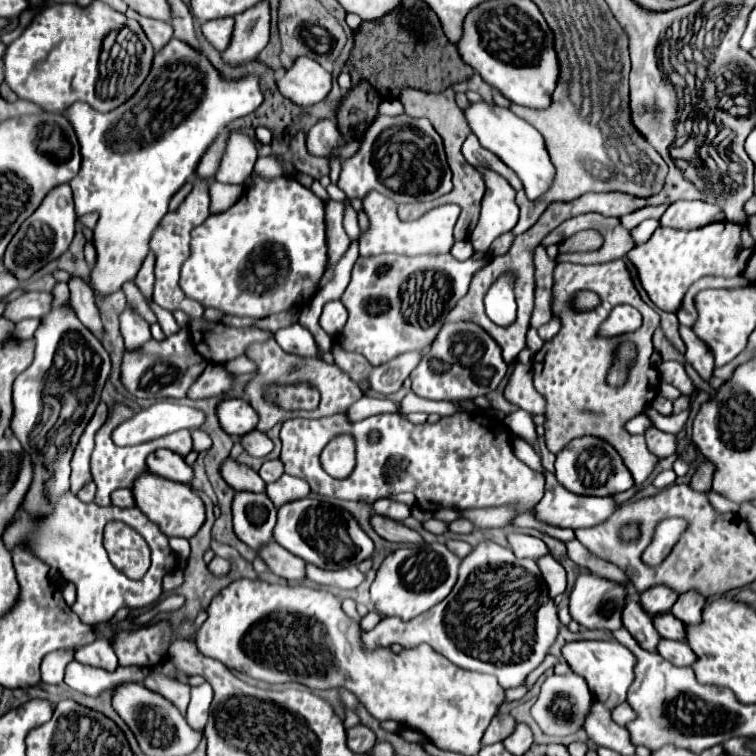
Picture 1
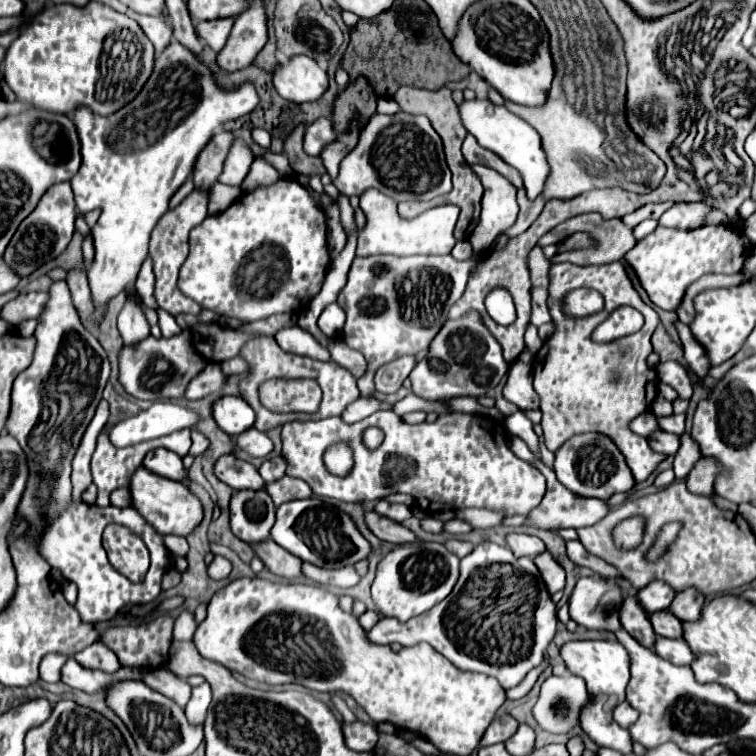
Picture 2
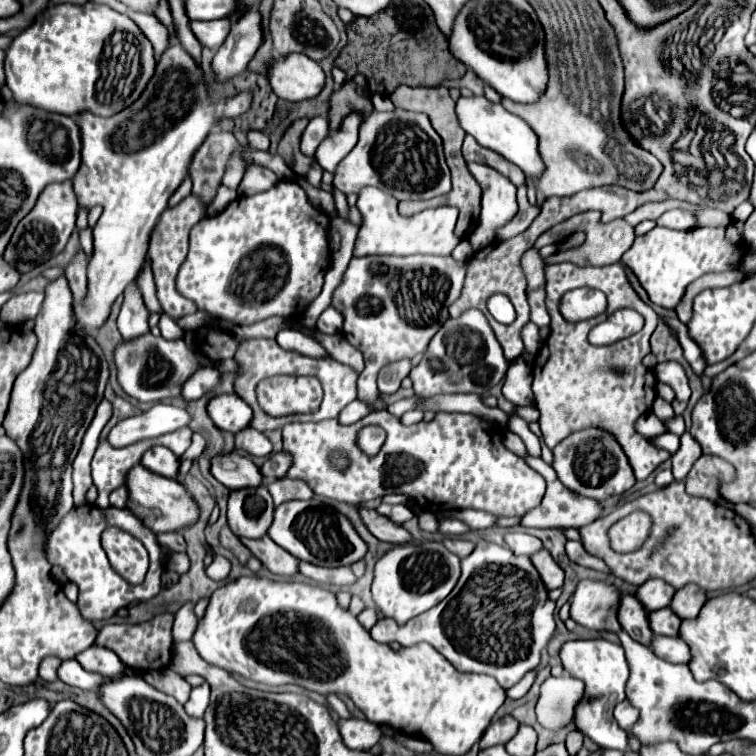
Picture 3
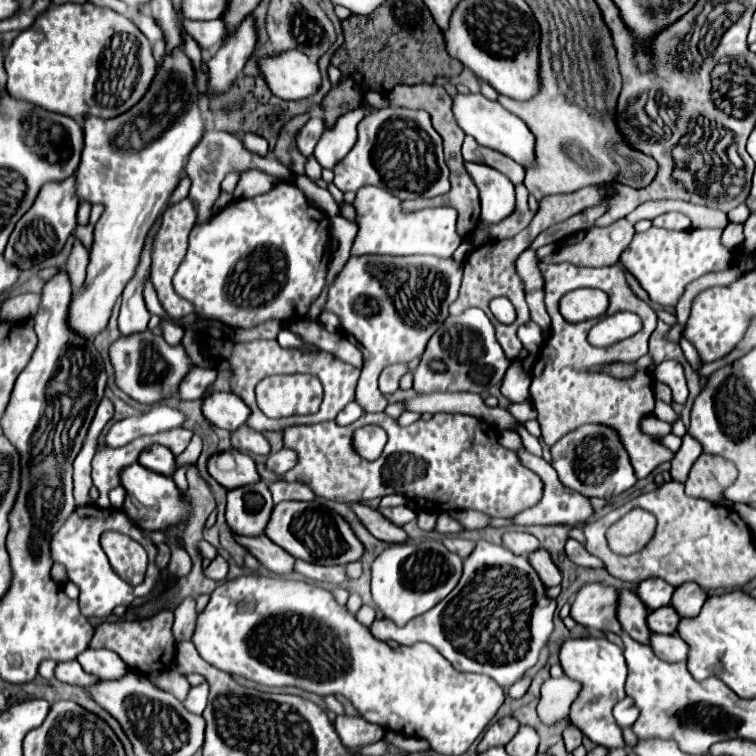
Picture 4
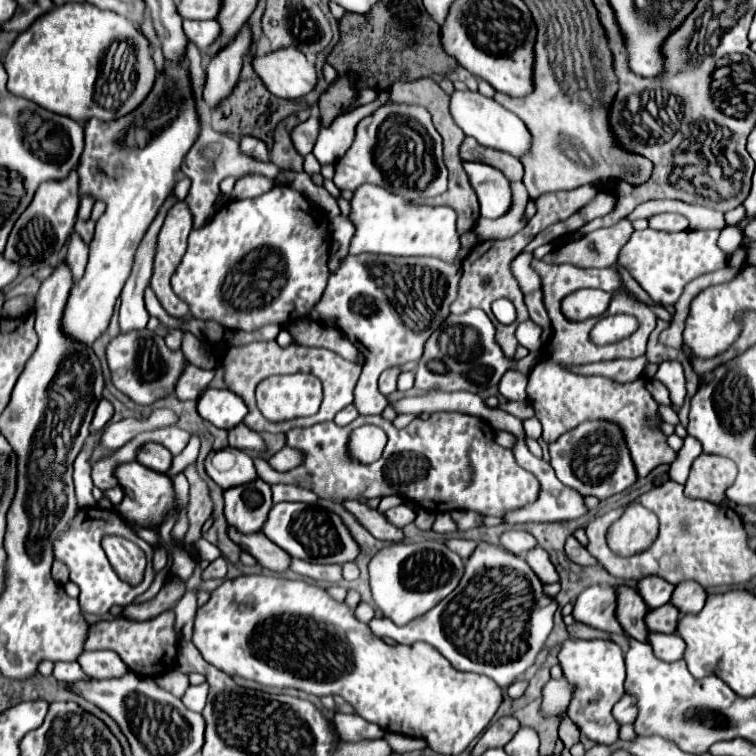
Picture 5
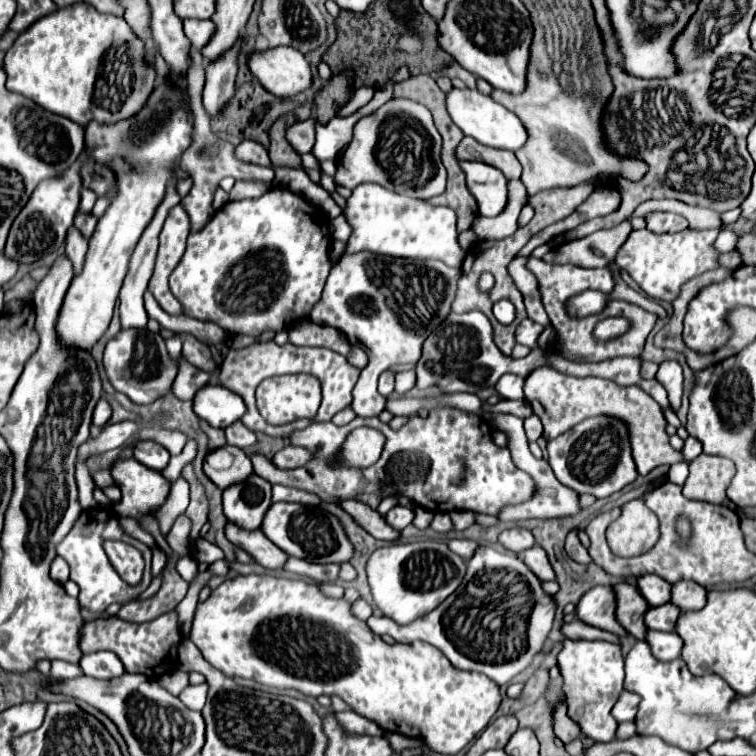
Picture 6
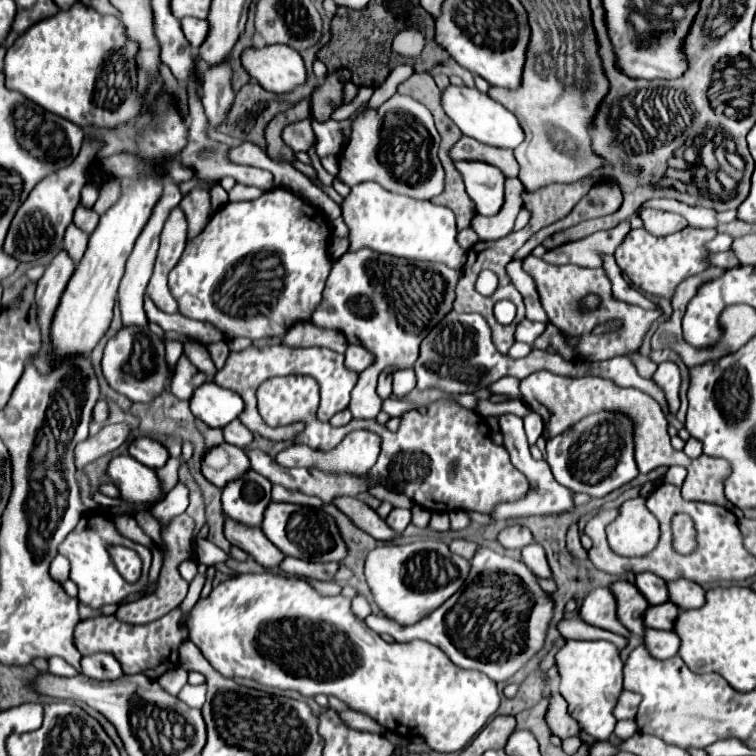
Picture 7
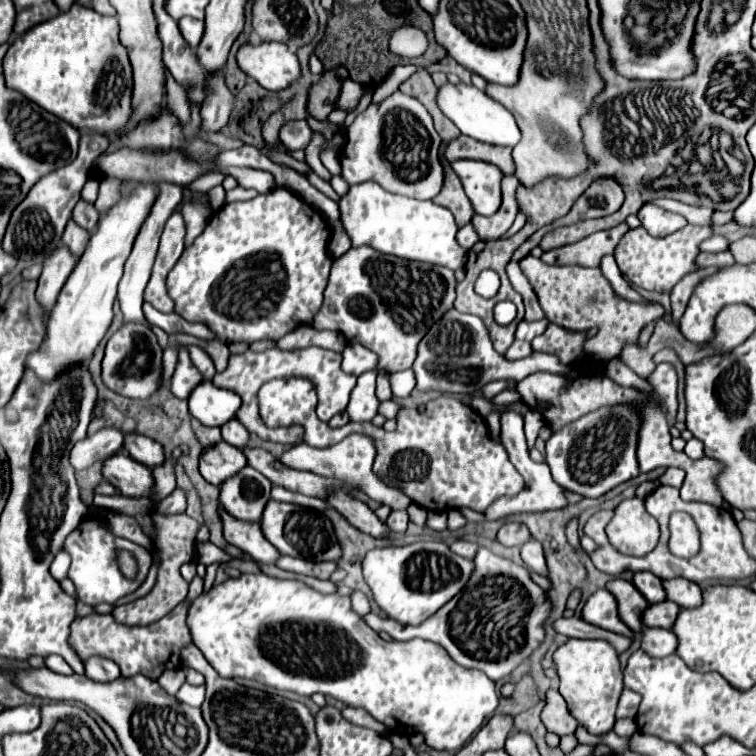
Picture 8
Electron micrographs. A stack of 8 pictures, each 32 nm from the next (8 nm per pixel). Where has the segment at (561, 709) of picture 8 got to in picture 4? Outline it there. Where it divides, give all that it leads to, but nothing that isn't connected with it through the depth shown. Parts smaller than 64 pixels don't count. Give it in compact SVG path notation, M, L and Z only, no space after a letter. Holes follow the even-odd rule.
M568 726L564 730L564 742L566 742L566 750L568 752L574 752L580 744L582 744L582 732L576 728L576 726Z

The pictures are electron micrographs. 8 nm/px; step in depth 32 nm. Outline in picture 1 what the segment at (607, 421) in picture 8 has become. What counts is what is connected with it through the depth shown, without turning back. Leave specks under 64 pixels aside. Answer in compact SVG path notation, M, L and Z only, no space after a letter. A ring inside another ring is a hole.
M594 436L574 438L562 452L556 454L556 480L574 494L584 496L614 496L634 486L634 480L618 452L604 440Z

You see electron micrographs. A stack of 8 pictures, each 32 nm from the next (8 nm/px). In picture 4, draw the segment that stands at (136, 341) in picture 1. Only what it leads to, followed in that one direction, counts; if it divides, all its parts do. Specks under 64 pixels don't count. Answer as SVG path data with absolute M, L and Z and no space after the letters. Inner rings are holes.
M160 220L150 230L150 236L146 240L146 248L142 252L140 266L138 266L134 278L130 280L130 284L126 284L126 290L122 292L122 308L120 308L120 316L118 316L118 328L120 328L122 336L132 336L142 330L148 330L150 312L144 306L142 282L150 274L150 246L152 246L152 236L154 236L158 224L160 224Z

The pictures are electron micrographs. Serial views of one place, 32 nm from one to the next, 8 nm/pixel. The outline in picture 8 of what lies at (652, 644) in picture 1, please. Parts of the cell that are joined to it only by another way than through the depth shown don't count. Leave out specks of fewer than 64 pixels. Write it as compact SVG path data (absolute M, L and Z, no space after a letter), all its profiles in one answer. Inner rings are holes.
M612 580L606 584L606 588L614 594L616 602L618 602L618 614L622 618L622 622L634 632L640 634L642 632L642 612L648 608L646 598L634 588L634 584L626 582L626 580Z

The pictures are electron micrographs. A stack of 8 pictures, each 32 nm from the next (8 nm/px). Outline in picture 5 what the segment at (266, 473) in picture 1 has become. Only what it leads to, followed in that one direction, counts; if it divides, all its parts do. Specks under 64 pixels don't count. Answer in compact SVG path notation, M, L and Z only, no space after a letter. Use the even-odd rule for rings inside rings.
M284 446L280 452L276 452L274 456L268 458L268 464L276 472L288 472L288 470L296 468L300 462L302 462L302 454L296 448L288 448L288 446Z

